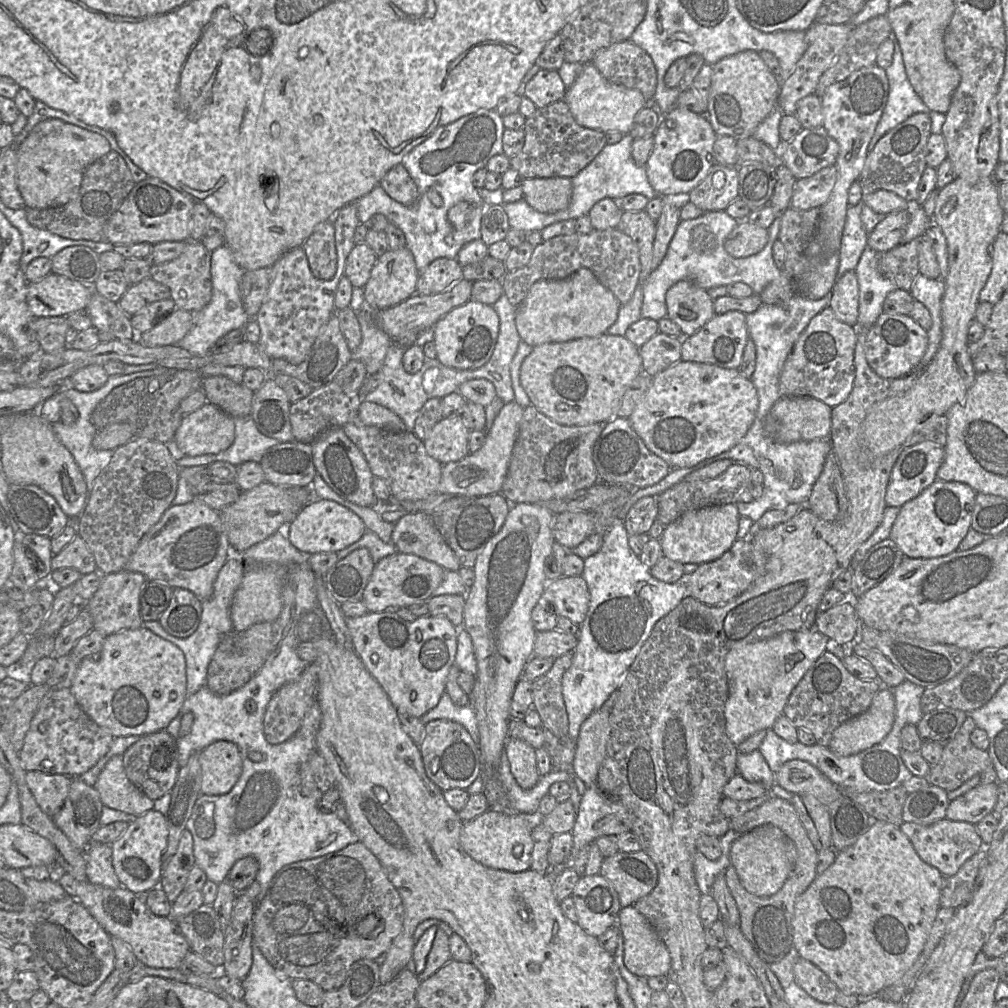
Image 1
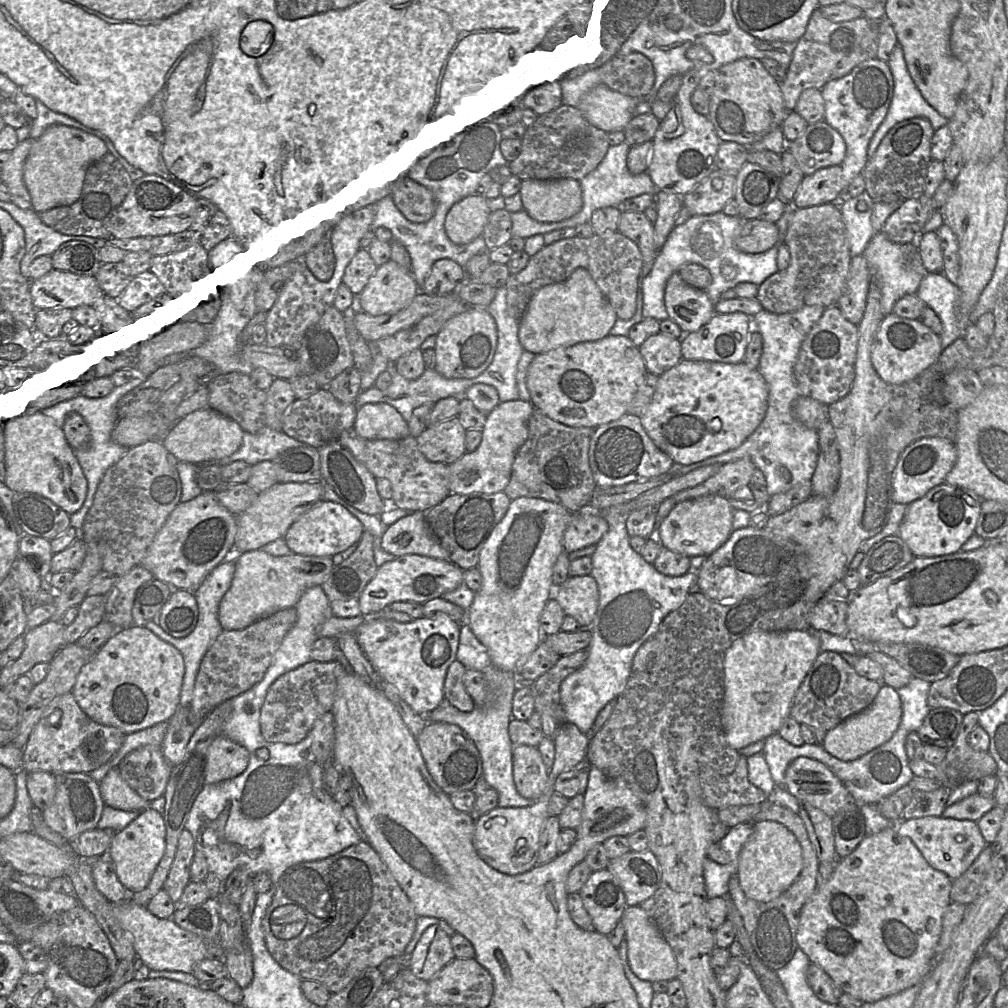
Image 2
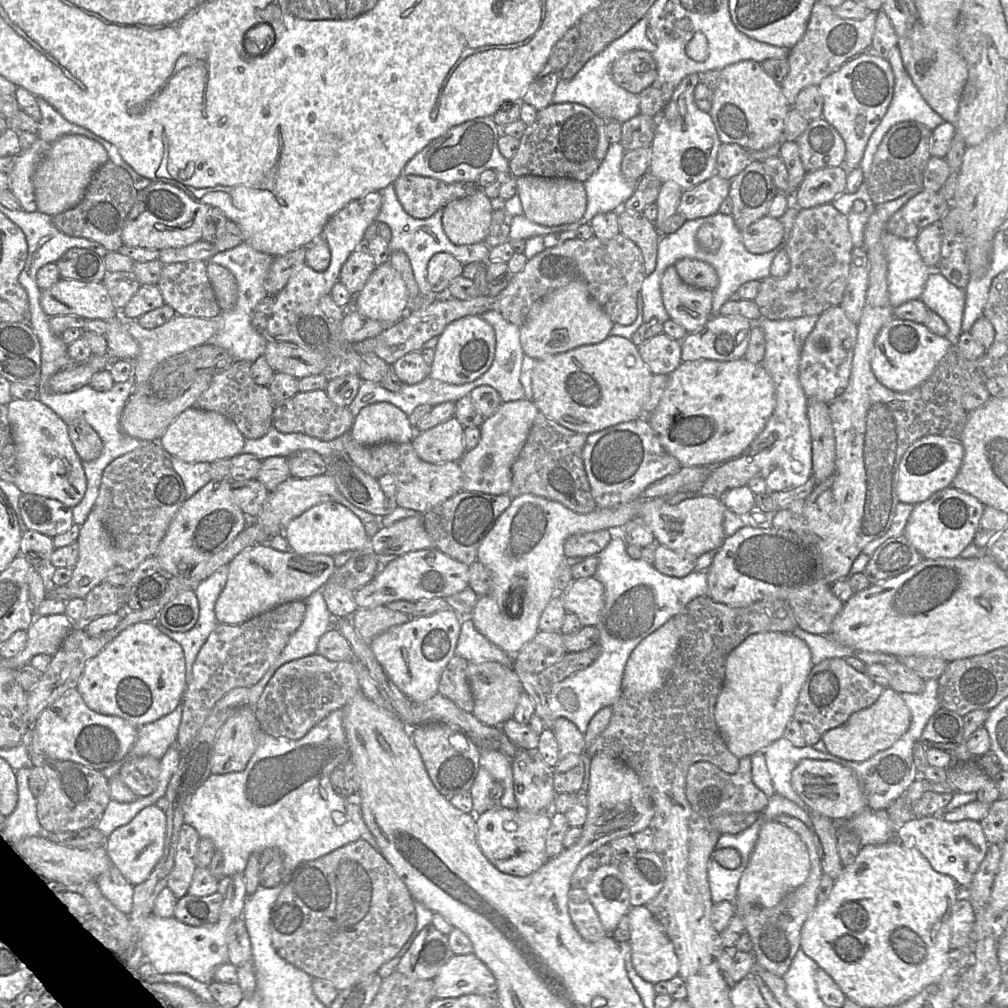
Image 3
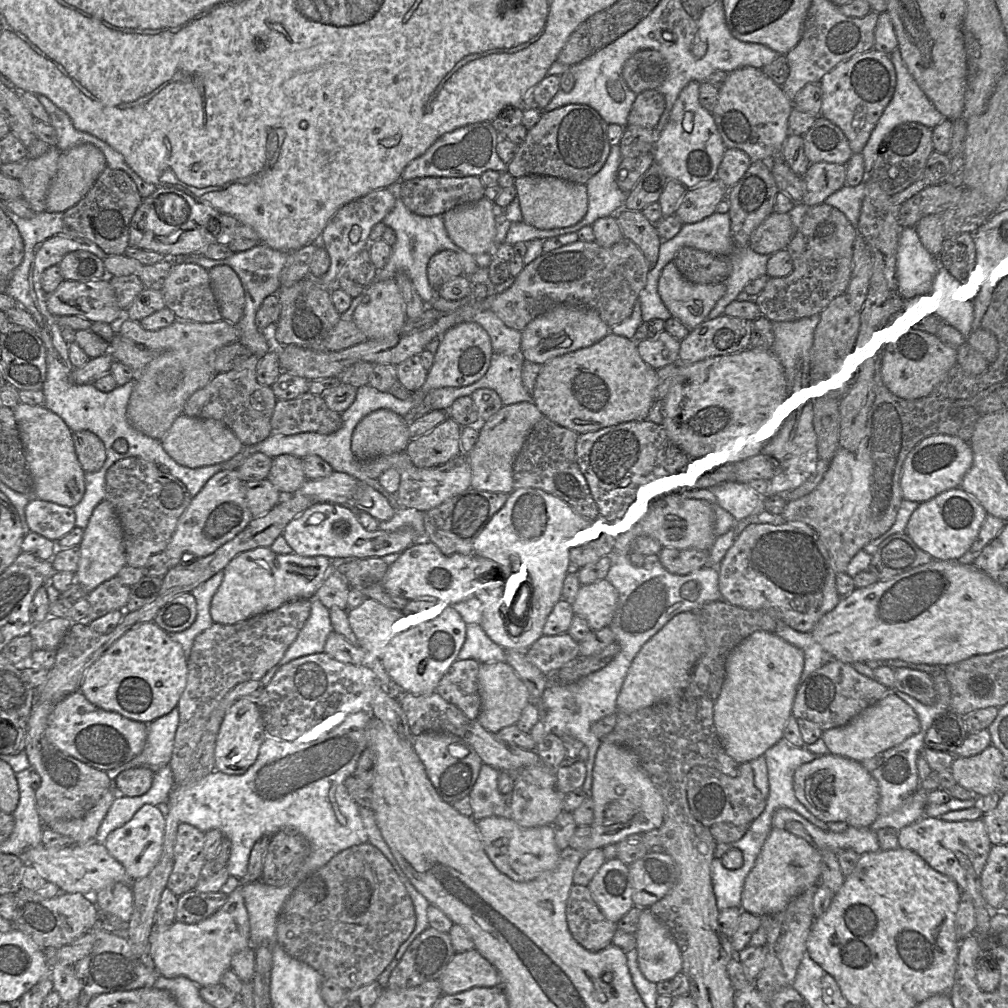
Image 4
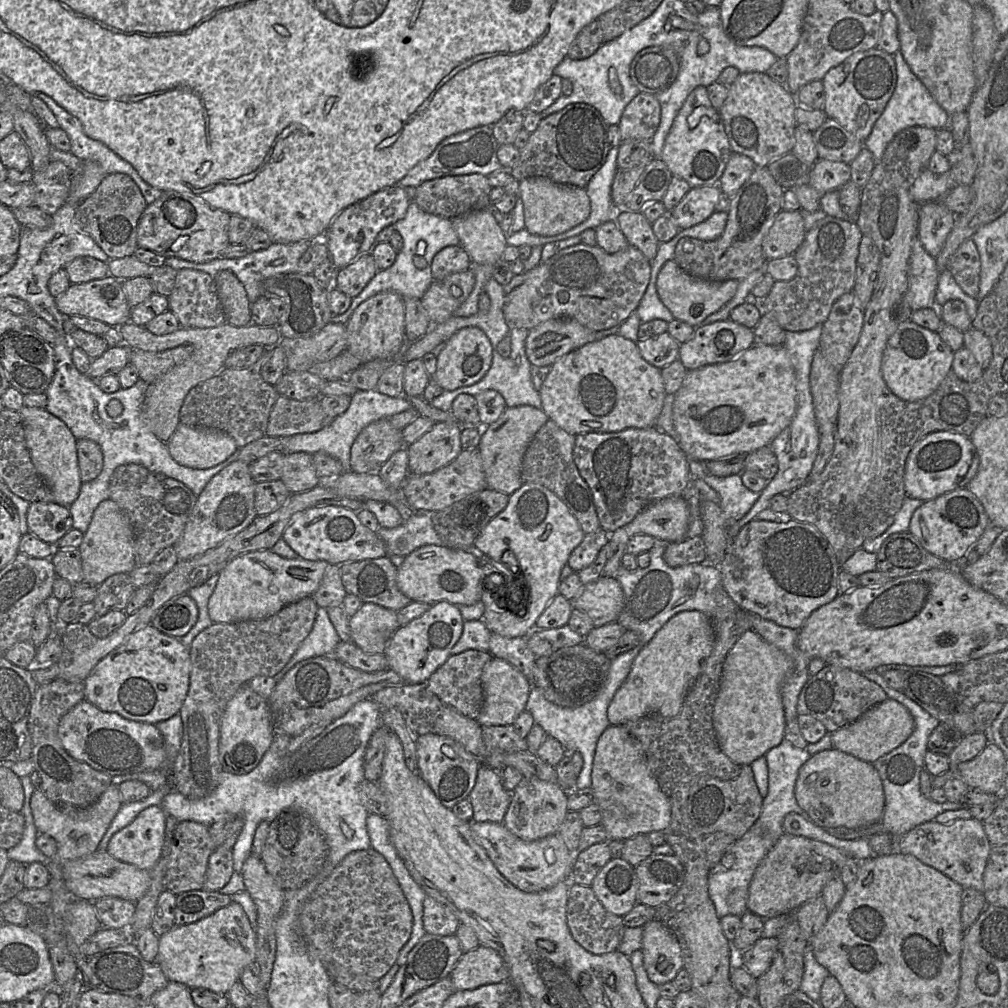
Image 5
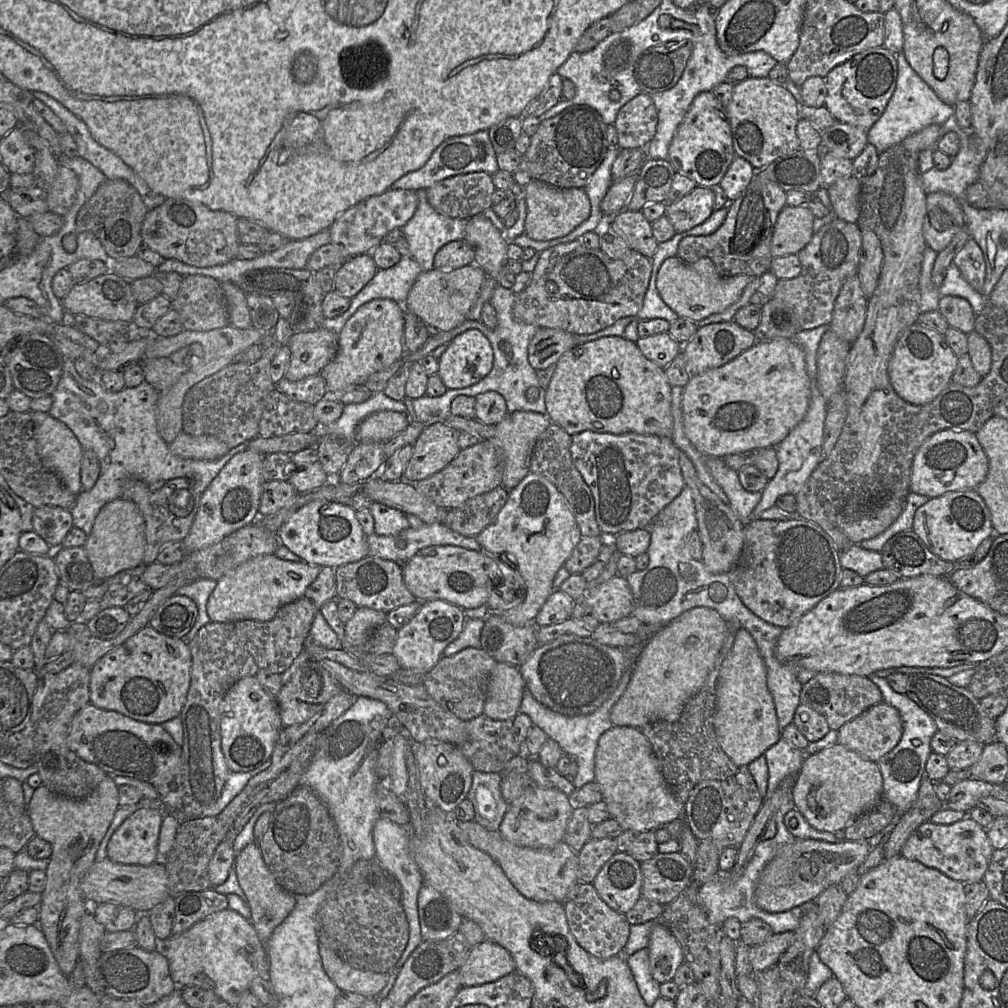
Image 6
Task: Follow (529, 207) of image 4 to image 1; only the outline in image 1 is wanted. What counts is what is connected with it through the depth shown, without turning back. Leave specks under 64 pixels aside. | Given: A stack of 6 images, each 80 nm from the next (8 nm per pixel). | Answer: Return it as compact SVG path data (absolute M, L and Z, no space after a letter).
M567 177L525 178L521 187L526 202L542 213L566 209L573 192L571 179Z

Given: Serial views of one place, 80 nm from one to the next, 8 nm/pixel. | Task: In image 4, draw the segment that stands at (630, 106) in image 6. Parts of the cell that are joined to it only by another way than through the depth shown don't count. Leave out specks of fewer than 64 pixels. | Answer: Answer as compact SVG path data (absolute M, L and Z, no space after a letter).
M658 89L639 93L628 115L627 125L654 129L665 109L665 98Z

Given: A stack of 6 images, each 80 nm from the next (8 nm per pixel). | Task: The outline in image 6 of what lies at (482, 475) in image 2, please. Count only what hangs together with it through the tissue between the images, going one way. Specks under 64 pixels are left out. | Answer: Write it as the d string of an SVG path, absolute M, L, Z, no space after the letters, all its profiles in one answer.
M514 411L508 414L496 424L495 434L491 440L496 448L498 464L502 469L501 486L508 491L516 487L530 472L530 456L539 436L551 424L547 414L531 411Z

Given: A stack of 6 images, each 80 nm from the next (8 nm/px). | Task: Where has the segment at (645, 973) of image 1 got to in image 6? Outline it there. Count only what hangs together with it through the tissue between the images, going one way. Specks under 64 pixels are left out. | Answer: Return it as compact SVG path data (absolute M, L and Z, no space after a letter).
M657 924L650 933L647 948L653 978L660 984L672 981L684 963L684 955L676 937L665 925Z

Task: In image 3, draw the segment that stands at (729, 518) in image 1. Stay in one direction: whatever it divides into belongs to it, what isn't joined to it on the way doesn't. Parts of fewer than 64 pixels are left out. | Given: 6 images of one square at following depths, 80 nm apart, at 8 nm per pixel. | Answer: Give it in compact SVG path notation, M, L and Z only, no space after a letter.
M697 495L678 504L667 502L670 497L645 499L636 518L652 532L655 542L671 550L700 556L705 552L718 550L726 535L723 529L724 511L727 509L719 497Z

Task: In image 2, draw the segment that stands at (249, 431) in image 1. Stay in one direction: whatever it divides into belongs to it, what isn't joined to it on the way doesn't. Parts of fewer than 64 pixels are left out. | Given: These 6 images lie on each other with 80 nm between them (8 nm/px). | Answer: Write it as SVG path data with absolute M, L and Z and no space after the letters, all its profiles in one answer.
M268 426L262 427L257 433L243 433L243 441L239 449L229 457L220 460L209 460L203 463L220 463L222 466L234 461L245 461L249 465L270 460L280 453L306 444L288 436L283 431L276 431Z

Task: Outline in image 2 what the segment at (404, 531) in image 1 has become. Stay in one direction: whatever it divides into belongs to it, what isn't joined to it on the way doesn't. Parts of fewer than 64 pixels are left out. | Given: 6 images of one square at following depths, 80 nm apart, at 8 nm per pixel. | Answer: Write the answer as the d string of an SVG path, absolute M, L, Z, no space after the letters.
M410 512L398 519L393 524L387 526L384 534L378 540L381 548L395 557L415 554L450 561L447 551L440 545L431 532L423 512Z

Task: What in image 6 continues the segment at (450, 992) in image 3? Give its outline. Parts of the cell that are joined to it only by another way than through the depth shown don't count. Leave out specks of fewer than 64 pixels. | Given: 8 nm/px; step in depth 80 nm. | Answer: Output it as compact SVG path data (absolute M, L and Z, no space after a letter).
M487 939L471 948L465 963L459 968L463 987L494 982L515 970L510 952Z

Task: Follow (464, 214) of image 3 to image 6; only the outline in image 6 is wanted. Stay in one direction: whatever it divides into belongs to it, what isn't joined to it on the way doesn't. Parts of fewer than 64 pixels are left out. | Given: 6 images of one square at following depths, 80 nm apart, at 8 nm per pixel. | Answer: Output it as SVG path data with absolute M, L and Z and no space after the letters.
M479 214L468 219L465 239L474 248L474 263L498 282L500 271L508 260L510 242L505 235L487 217Z

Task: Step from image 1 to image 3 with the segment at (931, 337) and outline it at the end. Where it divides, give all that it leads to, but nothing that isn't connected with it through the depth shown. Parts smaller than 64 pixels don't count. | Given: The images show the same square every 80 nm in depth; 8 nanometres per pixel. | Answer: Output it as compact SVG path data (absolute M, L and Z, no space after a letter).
M933 270L920 299L930 311L934 311L945 321L949 329L945 337L955 345L962 333L965 290L950 283L939 271Z

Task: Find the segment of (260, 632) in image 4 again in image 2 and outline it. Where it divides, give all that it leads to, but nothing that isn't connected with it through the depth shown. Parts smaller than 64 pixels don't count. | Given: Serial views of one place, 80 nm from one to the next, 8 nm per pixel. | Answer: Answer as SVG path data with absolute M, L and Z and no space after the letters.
M289 607L264 616L244 629L223 630L201 660L189 710L196 717L205 717L215 706L259 682L296 619L296 608Z

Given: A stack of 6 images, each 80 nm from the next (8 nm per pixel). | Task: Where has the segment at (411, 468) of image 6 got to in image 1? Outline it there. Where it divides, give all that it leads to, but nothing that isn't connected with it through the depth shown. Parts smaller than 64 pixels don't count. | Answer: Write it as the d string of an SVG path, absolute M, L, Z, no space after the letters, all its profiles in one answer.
M450 416L438 421L423 440L427 453L441 464L459 461L468 455L471 430L462 416Z

